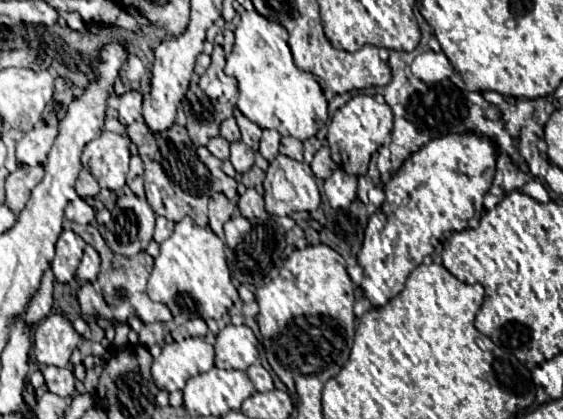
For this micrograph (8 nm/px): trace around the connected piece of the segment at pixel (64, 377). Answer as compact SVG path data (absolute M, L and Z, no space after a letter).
M43 366L41 368L45 376L45 386L49 392L69 398L75 394L75 376L69 368L57 368L57 366Z

